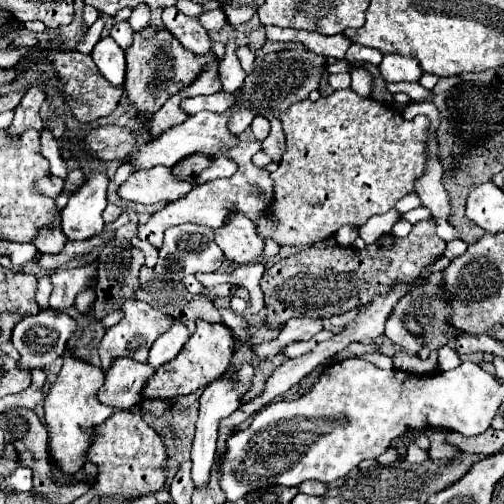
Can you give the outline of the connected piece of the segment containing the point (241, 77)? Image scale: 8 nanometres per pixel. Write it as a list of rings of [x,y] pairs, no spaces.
[[[233,41],[225,43],[225,57],[219,65],[219,77],[221,77],[225,93],[235,93],[247,77],[247,73],[243,71],[239,59],[235,57],[235,49],[237,49],[237,45]]]

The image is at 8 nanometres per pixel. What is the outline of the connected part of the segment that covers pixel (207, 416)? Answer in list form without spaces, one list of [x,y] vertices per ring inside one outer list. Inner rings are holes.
[[[243,363],[239,367],[235,367],[233,371],[225,373],[223,377],[219,377],[217,381],[209,383],[201,395],[201,407],[199,407],[199,419],[197,419],[197,431],[195,431],[195,441],[193,441],[193,449],[191,449],[191,479],[195,483],[197,489],[207,489],[209,485],[209,475],[211,475],[211,467],[215,463],[215,451],[217,451],[217,431],[219,431],[219,421],[223,417],[229,417],[235,409],[239,409],[241,405],[241,397],[243,393],[247,393],[247,389],[251,387],[253,381],[253,373],[255,373],[255,363]]]

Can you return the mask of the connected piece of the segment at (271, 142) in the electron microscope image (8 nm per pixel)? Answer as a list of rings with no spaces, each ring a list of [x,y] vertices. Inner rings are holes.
[[[271,119],[271,133],[269,137],[263,141],[263,151],[275,161],[279,163],[283,153],[285,153],[285,133],[281,129],[281,123]]]

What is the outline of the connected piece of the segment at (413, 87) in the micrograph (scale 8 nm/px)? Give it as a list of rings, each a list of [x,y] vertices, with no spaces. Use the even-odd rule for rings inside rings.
[[[419,82],[387,83],[387,89],[392,94],[403,92],[409,95],[412,101],[426,100],[431,94],[431,91],[422,87]]]

